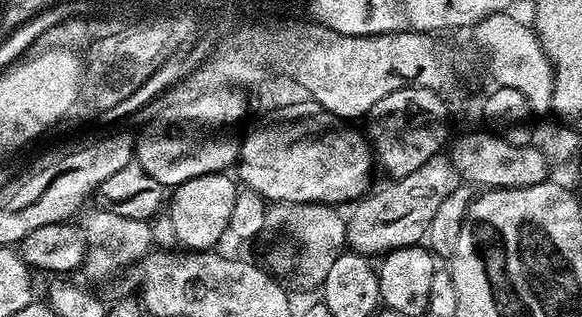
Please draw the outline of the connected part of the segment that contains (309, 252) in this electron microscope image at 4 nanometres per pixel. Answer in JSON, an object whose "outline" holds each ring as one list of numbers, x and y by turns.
{"outline":[[277,202,271,204,265,215,266,226,269,230,278,229,296,235,300,243,300,251,296,253,294,272,299,283,306,289,319,288,324,279,328,277,329,268,347,244,347,220,339,214,335,206,326,204,284,204]]}

